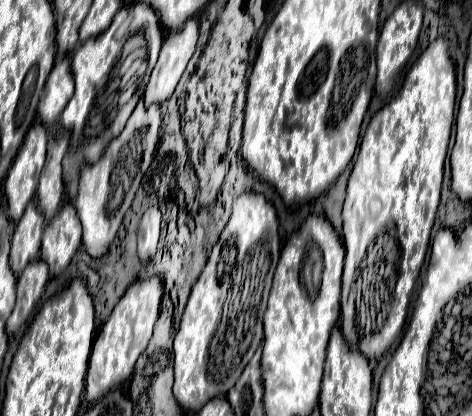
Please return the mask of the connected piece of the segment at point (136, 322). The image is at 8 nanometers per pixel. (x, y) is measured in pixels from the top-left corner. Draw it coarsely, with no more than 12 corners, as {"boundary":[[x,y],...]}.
{"boundary":[[159,276],[133,282],[101,326],[87,400],[127,382],[159,316]]}

